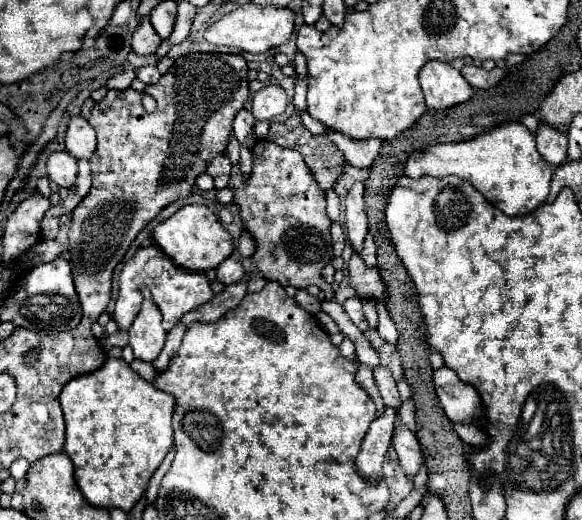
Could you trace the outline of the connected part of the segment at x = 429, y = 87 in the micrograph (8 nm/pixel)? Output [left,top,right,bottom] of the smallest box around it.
[419,61,473,109]

